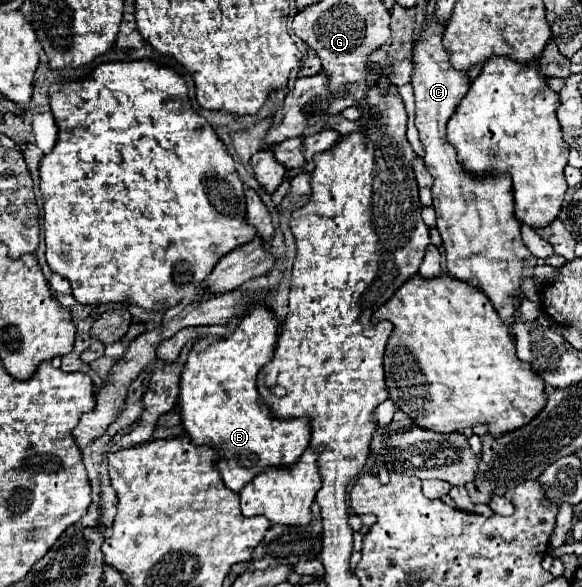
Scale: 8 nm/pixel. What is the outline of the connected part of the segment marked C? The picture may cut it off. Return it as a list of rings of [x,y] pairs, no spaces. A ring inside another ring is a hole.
[[[431,18],[429,28],[419,34],[419,40],[413,48],[415,68],[411,76],[417,104],[415,126],[425,148],[425,166],[433,176],[431,190],[437,212],[437,230],[443,238],[449,274],[479,288],[493,302],[501,320],[511,322],[523,302],[519,296],[523,278],[533,274],[537,258],[521,242],[521,224],[513,216],[513,192],[509,176],[471,178],[465,174],[465,170],[461,170],[455,148],[445,138],[445,124],[469,90],[469,78],[465,72],[459,72],[449,64],[441,38],[441,26],[437,26],[435,18]]]

